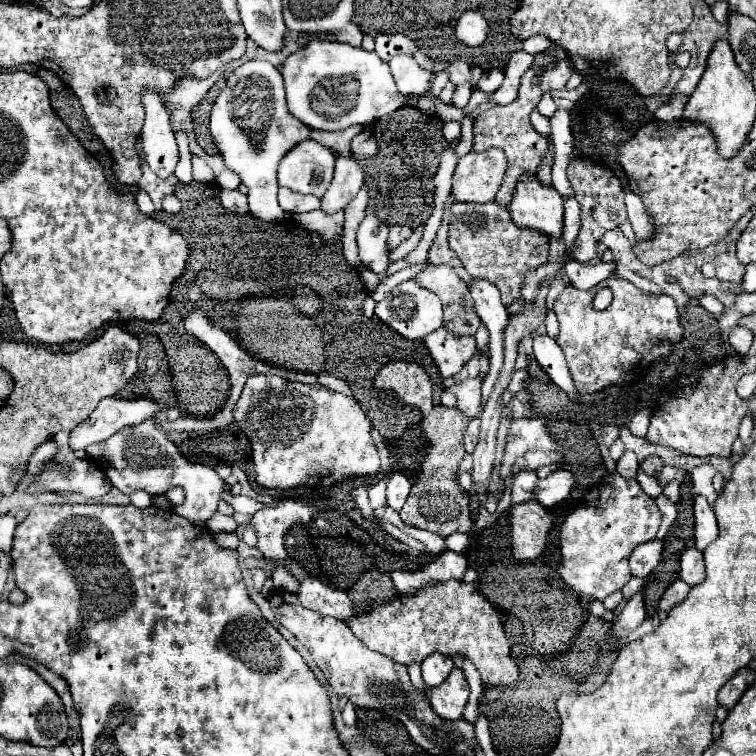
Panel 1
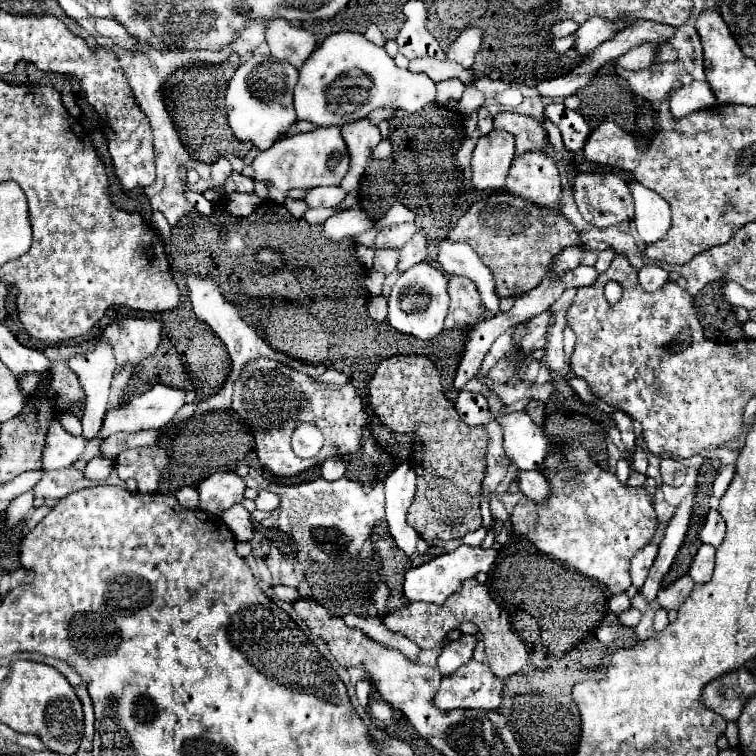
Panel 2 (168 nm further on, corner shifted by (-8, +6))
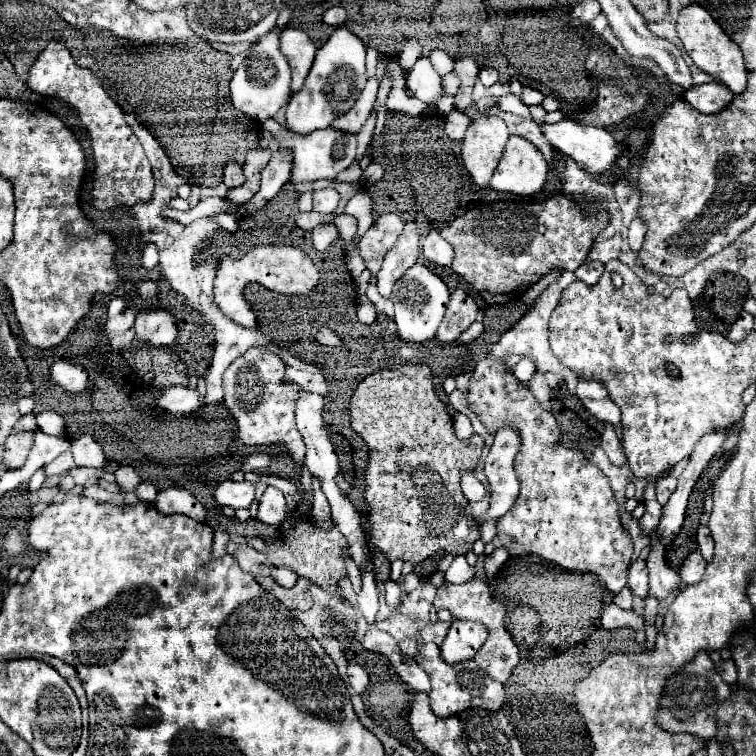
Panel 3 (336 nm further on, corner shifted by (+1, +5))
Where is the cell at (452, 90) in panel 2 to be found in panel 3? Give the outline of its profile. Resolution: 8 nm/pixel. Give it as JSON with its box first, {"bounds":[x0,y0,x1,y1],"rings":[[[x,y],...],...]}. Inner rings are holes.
{"bounds":[443,72,459,96],"rings":[[[449,72],[447,76],[443,76],[443,94],[445,96],[455,96],[457,86],[459,86],[459,80],[457,80],[457,76],[453,72]]]}

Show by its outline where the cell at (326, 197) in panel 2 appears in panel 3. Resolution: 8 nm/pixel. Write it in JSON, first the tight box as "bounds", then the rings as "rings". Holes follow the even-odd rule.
{"bounds":[313,188,339,212],"rings":[[[333,188],[313,192],[313,210],[317,212],[333,212],[339,204],[339,192]]]}

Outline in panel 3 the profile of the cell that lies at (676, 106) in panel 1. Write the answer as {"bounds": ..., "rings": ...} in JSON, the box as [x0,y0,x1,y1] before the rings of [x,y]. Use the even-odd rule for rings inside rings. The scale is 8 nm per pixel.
{"bounds":[683,82,733,114],"rings":[[[709,82],[709,84],[701,84],[685,90],[683,98],[689,100],[689,104],[695,110],[703,114],[713,114],[723,110],[733,100],[733,94],[729,94],[729,88],[725,88],[723,84]]]}

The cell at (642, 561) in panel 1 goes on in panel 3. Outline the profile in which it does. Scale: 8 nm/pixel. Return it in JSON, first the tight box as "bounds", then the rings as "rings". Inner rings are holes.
{"bounds":[627,558,647,598],"rings":[[[637,558],[627,572],[627,580],[629,580],[629,588],[635,596],[639,598],[647,598],[647,568],[645,568],[645,560]]]}

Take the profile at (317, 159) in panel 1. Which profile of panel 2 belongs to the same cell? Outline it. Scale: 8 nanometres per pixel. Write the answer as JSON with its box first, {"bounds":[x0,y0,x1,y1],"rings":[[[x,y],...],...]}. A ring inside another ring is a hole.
{"bounds":[252,127,350,205],"rings":[[[316,127],[312,131],[280,139],[268,151],[260,153],[254,159],[252,167],[256,171],[258,181],[272,183],[272,201],[282,205],[290,189],[340,185],[340,181],[350,169],[350,153],[338,127]]]}

